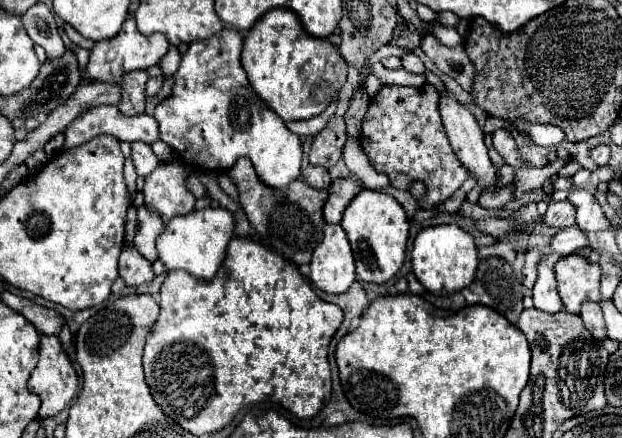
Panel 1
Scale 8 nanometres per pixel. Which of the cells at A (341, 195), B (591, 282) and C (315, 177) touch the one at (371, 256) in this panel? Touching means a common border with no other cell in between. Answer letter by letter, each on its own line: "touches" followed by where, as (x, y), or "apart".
A: touches (348, 204)
B: apart
C: apart

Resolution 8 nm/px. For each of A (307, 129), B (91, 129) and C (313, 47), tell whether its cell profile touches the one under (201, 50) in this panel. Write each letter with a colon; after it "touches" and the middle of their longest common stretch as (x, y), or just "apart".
A: touches (291, 131)
B: touches (157, 126)
C: touches (252, 88)

